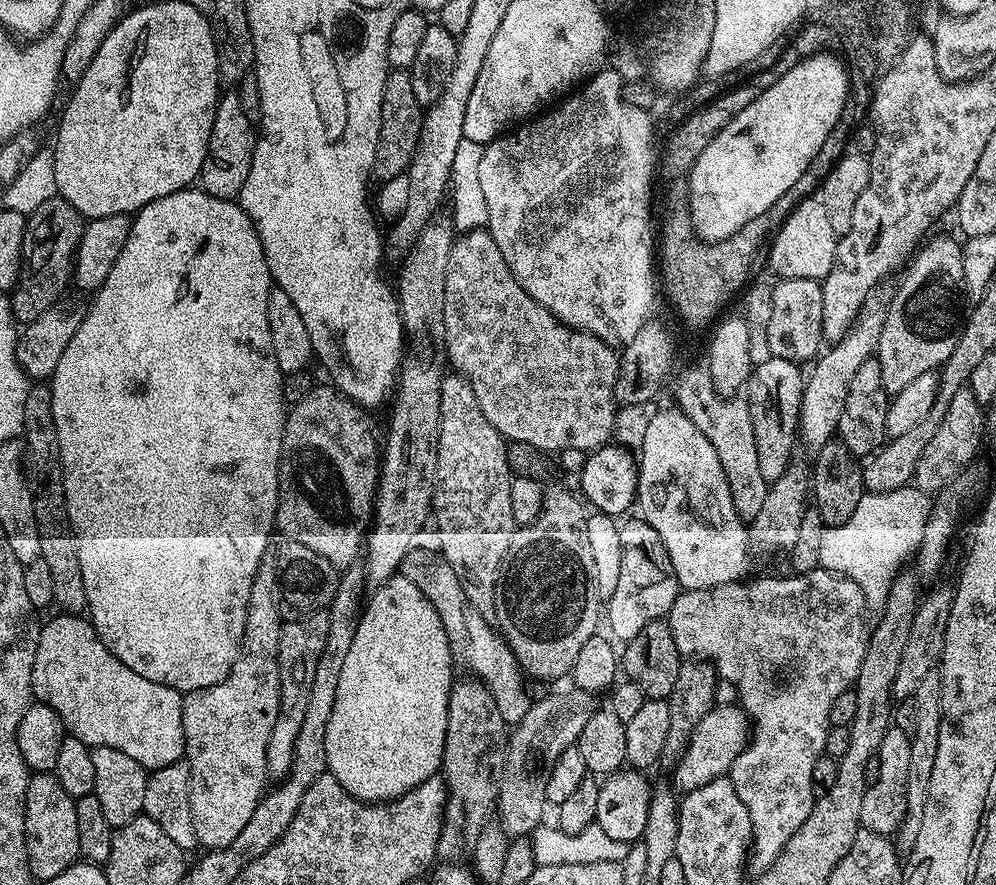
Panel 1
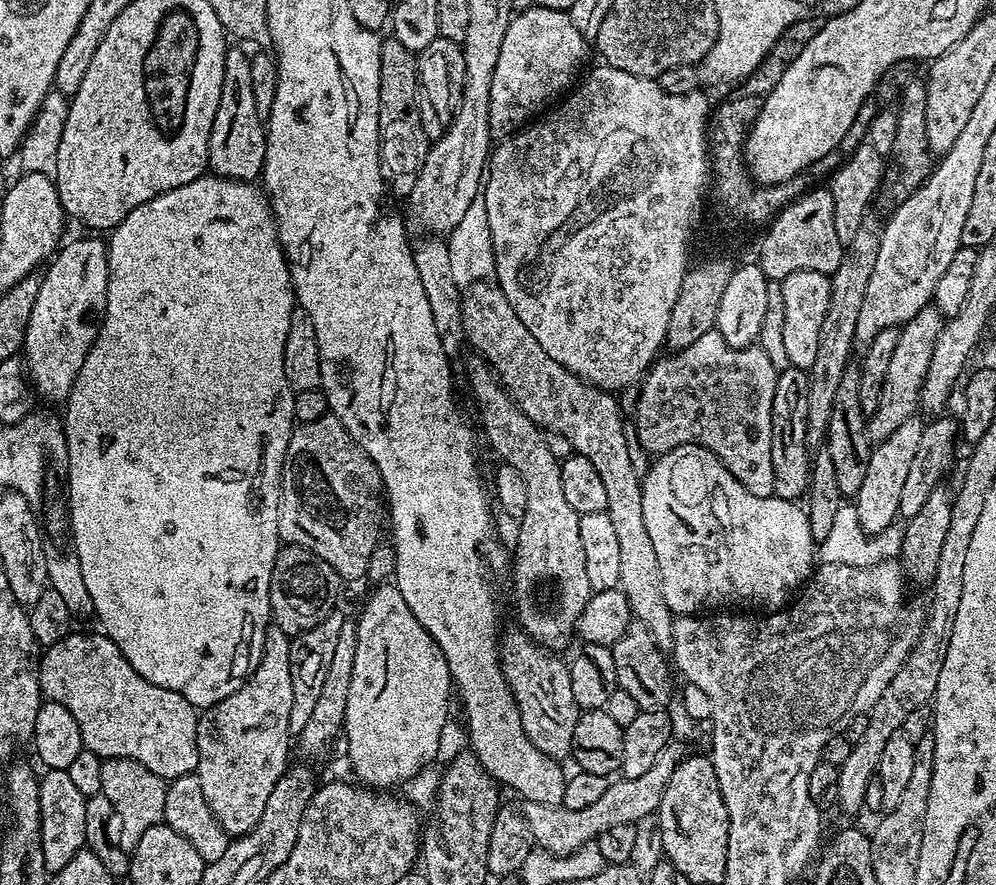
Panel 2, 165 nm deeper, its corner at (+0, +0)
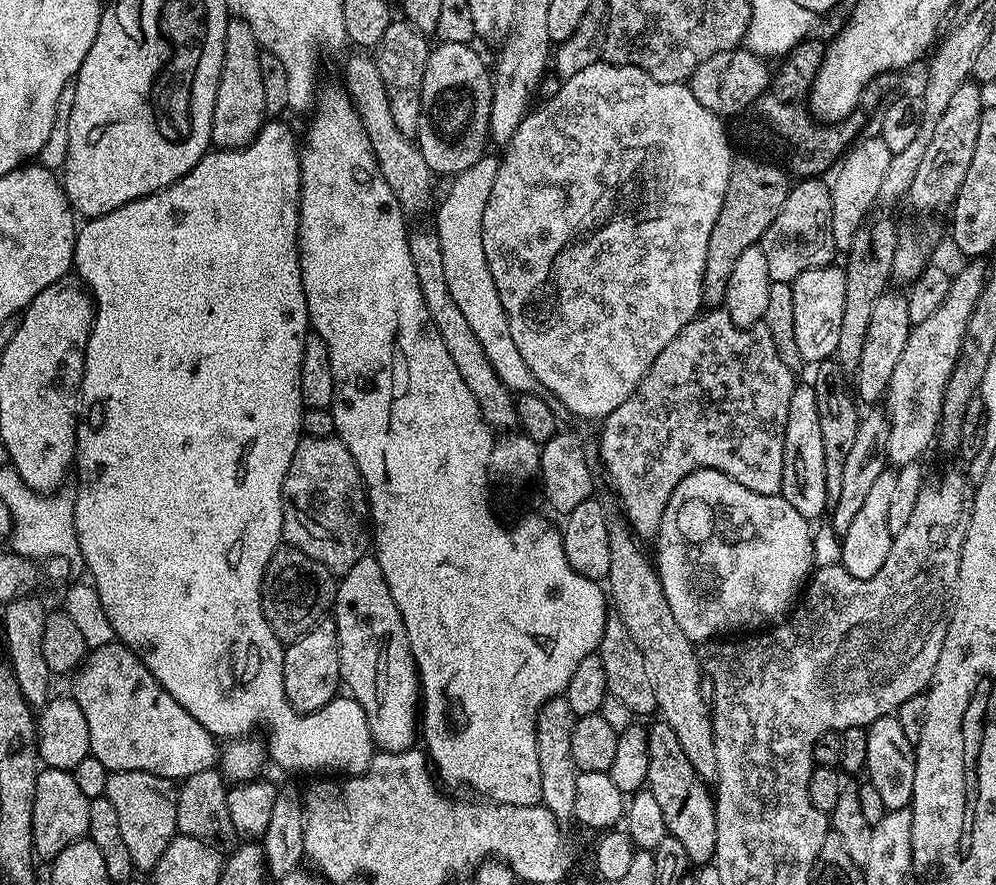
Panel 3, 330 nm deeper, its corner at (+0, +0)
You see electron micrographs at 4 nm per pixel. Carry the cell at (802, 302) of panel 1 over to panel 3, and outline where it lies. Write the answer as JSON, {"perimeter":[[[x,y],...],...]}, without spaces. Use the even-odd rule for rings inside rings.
{"perimeter":[[[831,263],[814,270],[802,270],[791,286],[794,290],[794,335],[805,365],[815,366],[821,360],[833,359],[846,307],[846,274],[843,267]]]}

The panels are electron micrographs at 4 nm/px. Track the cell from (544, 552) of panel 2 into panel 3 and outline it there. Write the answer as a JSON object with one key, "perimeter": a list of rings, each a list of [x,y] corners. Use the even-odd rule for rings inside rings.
{"perimeter":[[[424,228],[418,229],[417,232],[415,229],[409,231],[408,245],[410,246],[410,258],[414,262],[414,274],[418,274],[418,286],[422,286],[422,298],[426,298],[426,310],[430,310],[430,318],[434,322],[434,326],[438,326],[438,334],[442,334],[442,342],[446,342],[446,350],[450,350],[450,358],[454,358],[454,366],[458,366],[458,374],[462,374],[466,386],[470,386],[470,394],[474,394],[474,398],[478,402],[478,410],[482,410],[482,418],[493,430],[515,429],[518,424],[516,418],[517,397],[503,384],[494,368],[490,366],[490,360],[486,358],[486,352],[482,350],[482,344],[478,342],[474,330],[470,330],[470,324],[463,317],[462,310],[458,310],[458,304],[450,295],[450,286],[446,286],[446,265],[442,263],[440,237],[436,235],[435,231],[429,229],[428,232]]]}

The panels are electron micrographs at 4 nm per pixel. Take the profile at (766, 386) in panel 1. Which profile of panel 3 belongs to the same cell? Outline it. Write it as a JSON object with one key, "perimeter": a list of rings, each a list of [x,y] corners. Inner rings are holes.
{"perimeter":[[[797,383],[790,398],[790,414],[786,416],[786,442],[780,495],[802,518],[816,522],[820,515],[829,511],[826,498],[826,446],[822,443],[822,421],[818,418],[818,398],[811,383]]]}

